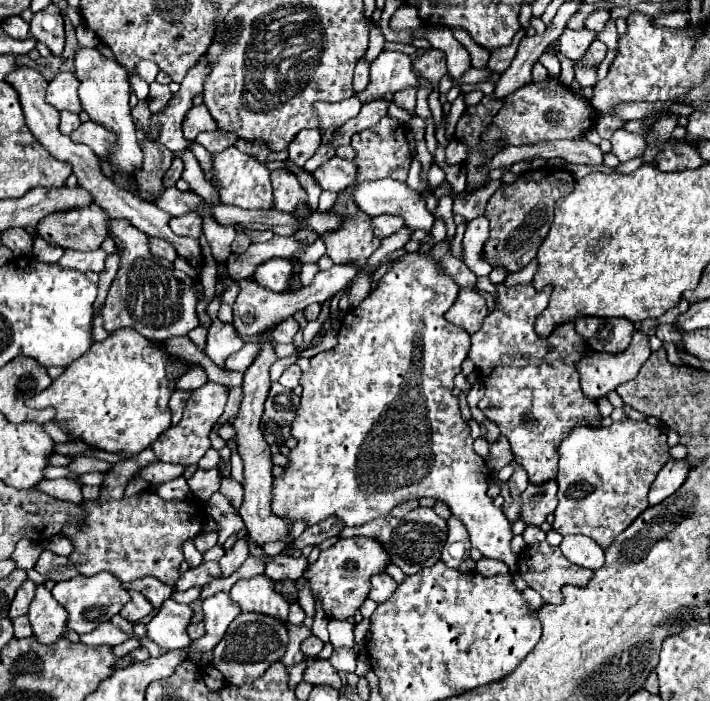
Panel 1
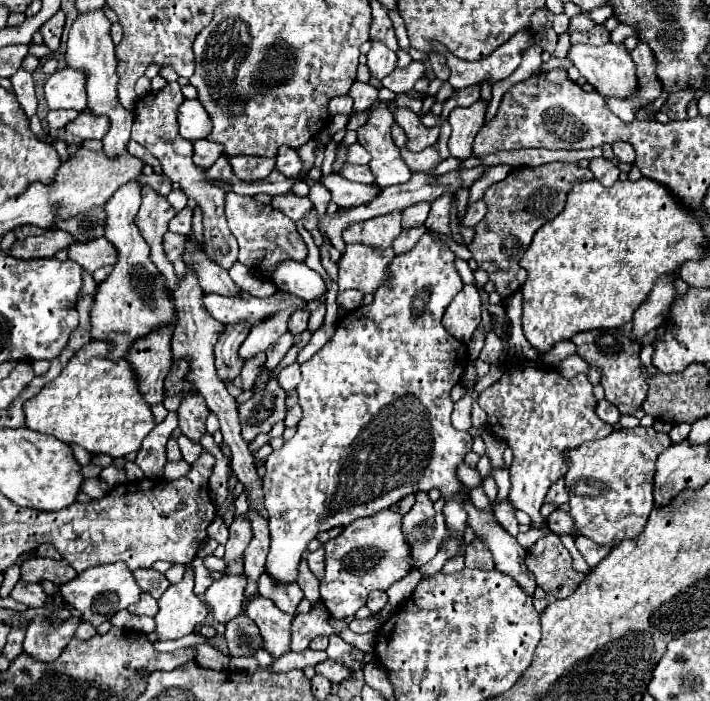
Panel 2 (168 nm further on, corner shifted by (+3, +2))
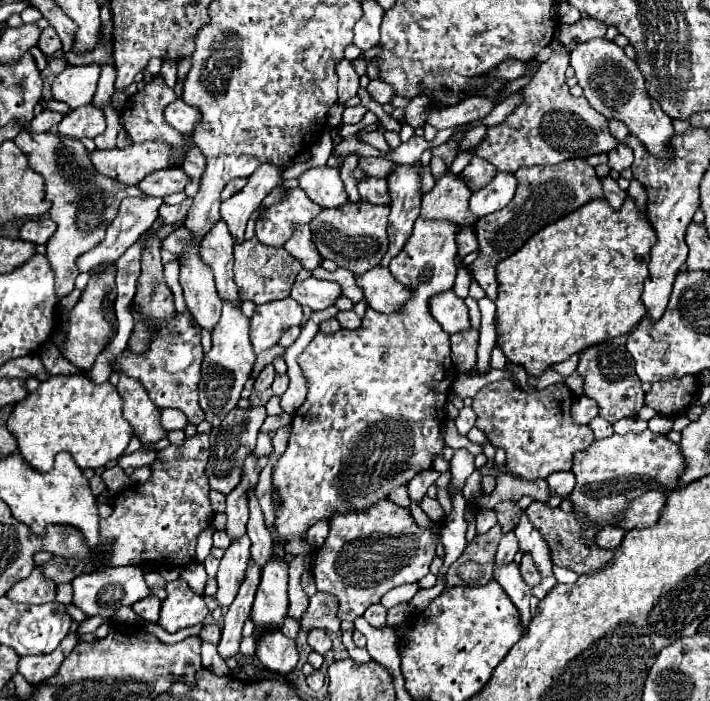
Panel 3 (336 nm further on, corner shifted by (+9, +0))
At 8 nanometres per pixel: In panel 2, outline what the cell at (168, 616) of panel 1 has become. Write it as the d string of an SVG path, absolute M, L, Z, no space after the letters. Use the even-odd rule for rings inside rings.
M187 568L179 584L171 584L159 598L159 614L155 616L159 640L177 640L191 634L205 622L209 608L193 594L193 570Z

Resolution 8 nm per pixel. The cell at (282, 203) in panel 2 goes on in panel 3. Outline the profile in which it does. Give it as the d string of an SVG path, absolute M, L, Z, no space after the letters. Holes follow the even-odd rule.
M299 224L299 228L295 228L295 232L287 240L285 248L289 254L299 258L303 262L303 268L307 268L307 270L315 270L321 264L321 256L315 250L315 246L311 244L311 230L307 224Z

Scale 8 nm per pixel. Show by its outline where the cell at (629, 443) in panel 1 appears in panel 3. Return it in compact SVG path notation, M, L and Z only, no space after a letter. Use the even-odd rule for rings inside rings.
M651 430L625 436L613 434L611 438L595 440L587 450L573 456L571 472L577 478L577 484L569 496L573 514L577 516L581 528L617 526L619 518L635 498L659 486L673 488L683 468L685 460L679 446Z

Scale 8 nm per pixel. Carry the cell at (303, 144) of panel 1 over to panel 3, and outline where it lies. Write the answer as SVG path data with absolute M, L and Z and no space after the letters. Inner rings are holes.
M261 164L249 178L247 186L221 204L221 218L227 222L233 238L243 236L251 214L259 208L263 198L275 186L281 184L283 184L283 168L275 168L273 164Z

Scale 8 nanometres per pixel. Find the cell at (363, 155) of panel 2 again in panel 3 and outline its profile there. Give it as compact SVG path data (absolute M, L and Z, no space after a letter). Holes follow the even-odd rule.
M359 158L359 164L367 176L377 176L377 178L387 178L387 174L393 168L393 162L387 158Z

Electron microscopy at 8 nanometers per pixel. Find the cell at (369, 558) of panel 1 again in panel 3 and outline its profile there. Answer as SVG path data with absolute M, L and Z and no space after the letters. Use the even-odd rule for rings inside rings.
M381 500L363 512L333 514L329 528L325 544L315 552L315 566L311 572L319 592L323 590L337 596L339 620L355 620L391 588L419 582L429 574L429 566L435 558L439 528L421 530L409 510L391 500Z

